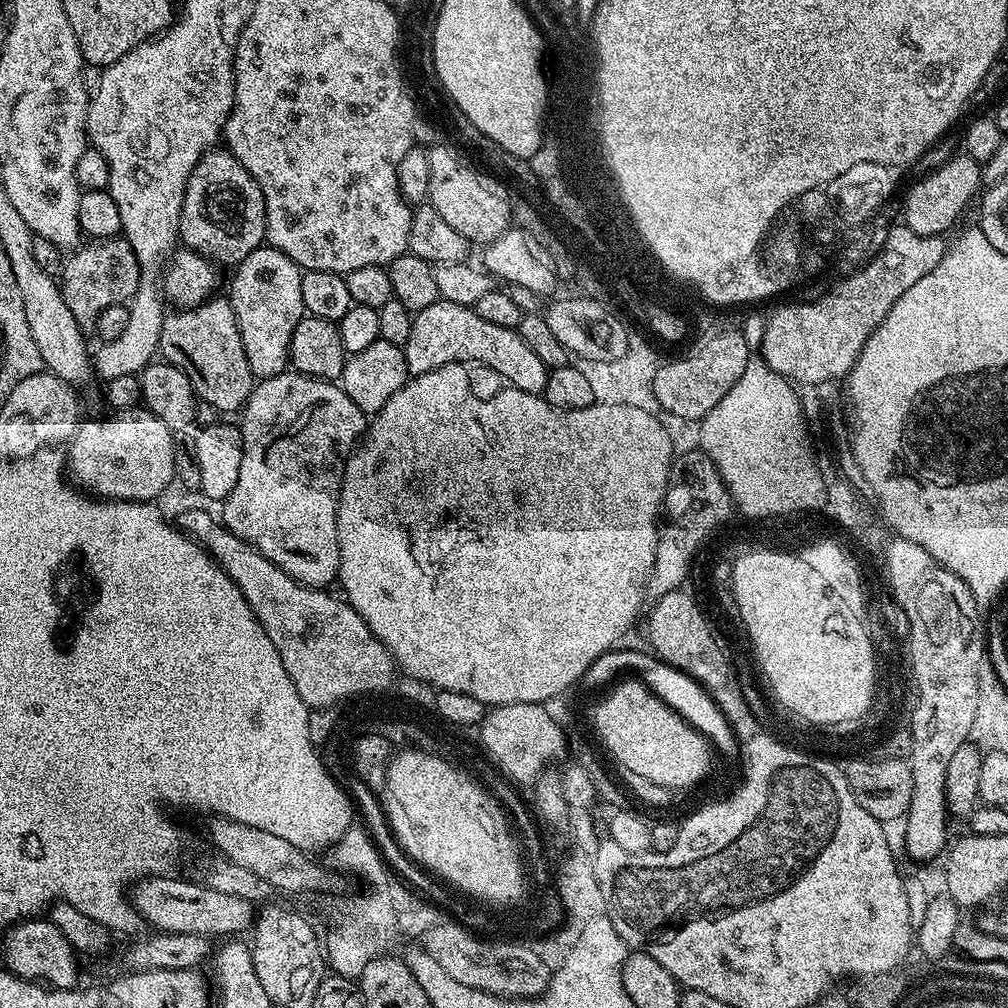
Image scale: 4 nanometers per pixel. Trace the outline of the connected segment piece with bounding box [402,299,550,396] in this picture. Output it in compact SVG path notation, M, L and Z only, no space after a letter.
M439 299L434 306L415 313L410 326L410 338L403 344L406 366L412 376L421 376L430 370L438 370L447 364L485 364L493 368L511 387L541 395L546 386L550 369L522 342L519 331L506 326L494 326L478 318L475 307L467 308L449 300Z

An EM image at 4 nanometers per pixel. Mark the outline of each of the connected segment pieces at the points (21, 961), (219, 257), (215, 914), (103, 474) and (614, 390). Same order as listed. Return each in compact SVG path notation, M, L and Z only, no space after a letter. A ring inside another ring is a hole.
M48 918L21 920L7 933L6 939L2 964L9 972L24 980L43 982L56 990L75 988L81 983L78 951Z
M217 146L194 166L182 198L179 243L185 249L208 257L217 265L235 266L265 243L266 206L258 182L234 158Z
M157 874L141 879L131 889L130 899L141 919L161 933L198 934L209 938L232 938L244 930L251 931L258 915L255 903L239 896L210 890L210 886L197 884L195 879L179 880L169 874Z
M143 406L108 415L112 416L106 417L105 420L81 419L75 436L66 448L66 468L71 479L73 481L81 479L81 485L79 484L81 489L105 500L155 501L157 499L155 496L162 495L167 490L168 483L173 483L176 475L174 454L178 447L177 437L172 429L166 426L166 422L162 422L162 418L158 418ZM84 464L92 467L92 476L84 476Z
M630 332L624 337L624 352L621 357L612 360L609 357L596 359L584 356L576 349L569 355L576 359L574 366L582 371L593 389L597 403L604 405L632 406L635 409L646 410L657 415L661 409L656 396L656 376L659 372L660 358L657 352L646 342L645 338Z

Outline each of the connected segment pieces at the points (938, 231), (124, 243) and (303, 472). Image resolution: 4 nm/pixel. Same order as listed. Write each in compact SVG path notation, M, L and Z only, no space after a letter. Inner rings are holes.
M957 154L953 160L945 162L941 168L924 176L908 192L904 200L903 223L907 224L914 234L939 236L947 233L947 228L956 224L956 219L968 208L968 203L977 199L982 188L982 168L969 156Z
M123 236L106 240L89 241L81 245L68 260L63 263L60 275L61 292L66 306L74 314L75 320L83 328L95 325L102 310L112 305L131 301L137 292L141 280L141 270L133 247Z
M285 370L276 376L263 377L253 387L240 418L238 427L244 443L242 471L238 474L234 490L230 490L228 497L222 501L222 523L297 583L323 589L331 580L333 583L337 579L340 570L340 487L344 477L344 463L365 435L366 413L350 402L339 383L304 376L295 370Z

